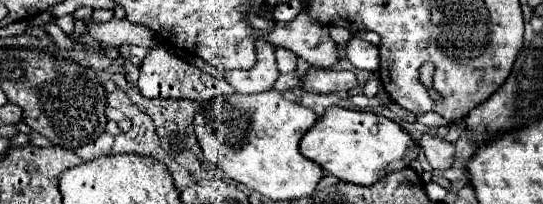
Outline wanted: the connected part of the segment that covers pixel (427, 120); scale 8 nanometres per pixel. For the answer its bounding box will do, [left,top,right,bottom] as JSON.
[418,112,452,126]

